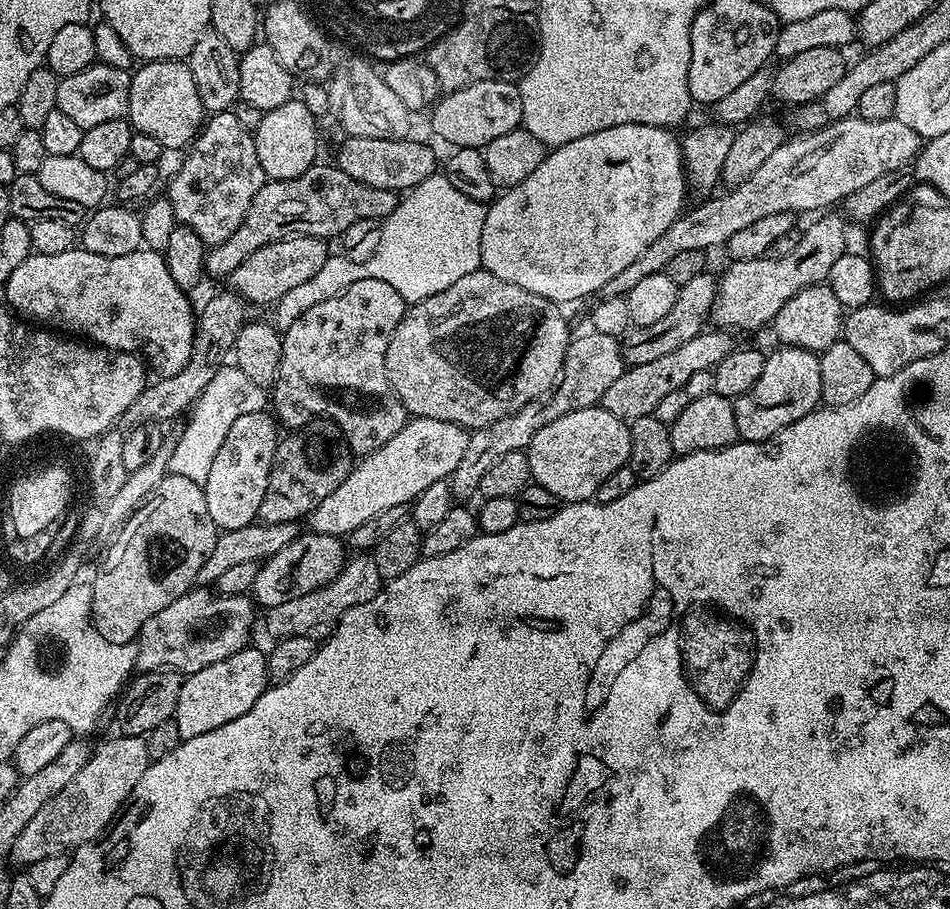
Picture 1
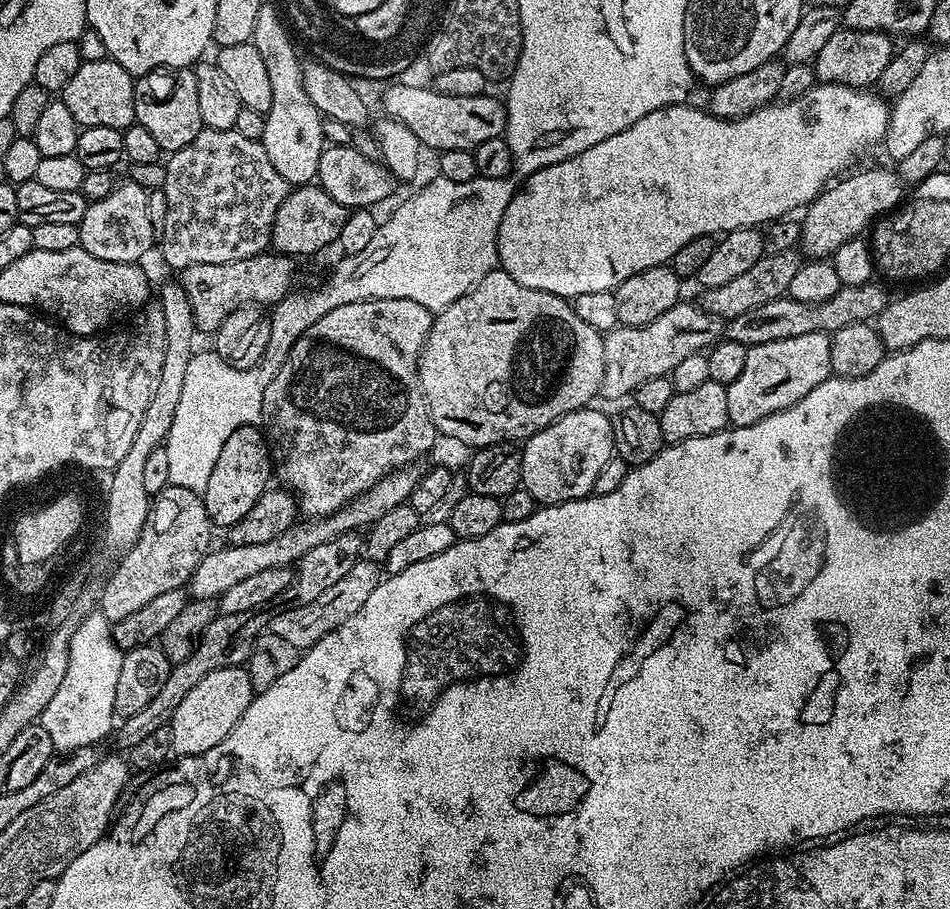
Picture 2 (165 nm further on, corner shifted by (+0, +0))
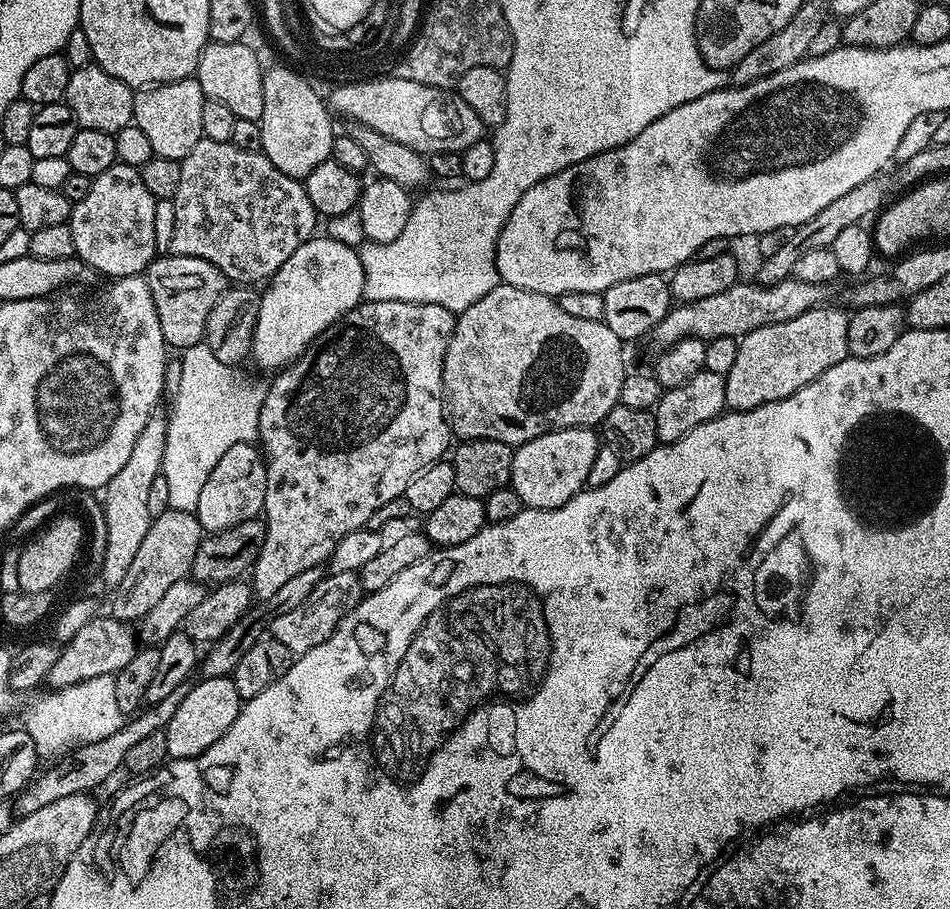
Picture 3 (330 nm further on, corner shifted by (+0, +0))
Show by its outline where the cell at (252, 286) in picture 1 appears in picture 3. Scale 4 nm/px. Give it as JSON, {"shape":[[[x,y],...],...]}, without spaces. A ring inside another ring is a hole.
{"shape":[[[160,254],[148,265],[146,279],[150,294],[154,294],[154,308],[162,325],[164,343],[172,350],[183,350],[201,343],[206,330],[206,318],[214,310],[214,302],[230,286],[230,281],[210,262],[193,256]]]}

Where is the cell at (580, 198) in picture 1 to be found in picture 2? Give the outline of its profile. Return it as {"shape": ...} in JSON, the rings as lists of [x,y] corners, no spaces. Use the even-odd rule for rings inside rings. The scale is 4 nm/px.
{"shape":[[[823,82],[817,83],[815,86],[808,89],[800,96],[793,96],[785,99],[783,102],[773,102],[764,105],[764,107],[754,110],[750,114],[740,116],[737,120],[723,120],[717,116],[713,116],[711,112],[704,108],[691,108],[688,104],[675,104],[669,108],[659,108],[654,110],[650,114],[646,114],[646,118],[638,118],[638,122],[634,122],[634,126],[630,126],[626,130],[622,130],[618,134],[614,134],[614,138],[606,138],[606,142],[598,142],[598,146],[590,146],[590,150],[586,150],[580,156],[570,158],[566,162],[554,162],[554,166],[546,166],[545,168],[539,168],[533,176],[527,177],[517,187],[516,193],[510,198],[510,206],[506,206],[506,214],[502,214],[502,222],[498,226],[498,254],[500,259],[498,261],[499,267],[510,274],[510,278],[514,278],[518,282],[522,282],[522,286],[530,286],[531,288],[540,288],[543,292],[549,292],[555,296],[563,296],[565,298],[571,298],[578,294],[591,294],[594,290],[606,290],[611,292],[616,289],[622,282],[626,282],[626,278],[634,278],[634,274],[642,274],[642,270],[650,270],[654,266],[659,264],[667,265],[672,261],[678,250],[682,249],[682,246],[690,242],[691,239],[702,238],[703,236],[713,236],[717,234],[723,234],[725,232],[733,232],[739,228],[756,228],[757,226],[767,225],[773,220],[778,220],[787,217],[796,207],[807,206],[824,191],[825,188],[829,187],[830,182],[835,181],[841,174],[847,173],[849,169],[853,167],[852,163],[863,154],[867,148],[872,148],[881,143],[884,139],[884,135],[888,132],[888,119],[890,117],[890,108],[879,95],[871,96],[871,91],[861,90],[859,88],[851,88],[849,84],[825,84]]]}

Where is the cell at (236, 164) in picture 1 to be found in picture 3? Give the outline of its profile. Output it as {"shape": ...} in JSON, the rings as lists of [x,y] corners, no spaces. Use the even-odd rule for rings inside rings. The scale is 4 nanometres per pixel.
{"shape":[[[202,139],[198,142],[198,146],[194,146],[194,150],[190,150],[190,154],[186,154],[186,158],[179,163],[181,177],[176,195],[171,199],[174,206],[174,238],[172,239],[171,251],[175,255],[202,258],[206,262],[218,266],[220,273],[230,282],[235,282],[240,286],[256,286],[259,285],[259,280],[261,282],[271,280],[273,274],[282,266],[282,262],[286,262],[286,258],[290,258],[290,254],[294,254],[294,250],[298,250],[298,246],[302,246],[317,235],[316,220],[318,221],[318,213],[314,210],[303,183],[282,174],[282,170],[278,170],[278,166],[274,166],[274,162],[270,162],[270,158],[266,158],[263,152],[259,150],[251,152],[248,148],[239,148],[236,142],[214,142],[213,140]]]}

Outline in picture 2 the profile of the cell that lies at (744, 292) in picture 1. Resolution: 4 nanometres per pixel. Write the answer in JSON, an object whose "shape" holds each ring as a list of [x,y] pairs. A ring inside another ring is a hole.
{"shape":[[[868,168],[865,172],[855,172],[837,179],[807,205],[808,217],[803,217],[799,242],[799,247],[804,248],[805,257],[830,258],[838,246],[842,246],[842,242],[857,239],[864,227],[867,229],[901,203],[906,185],[893,169],[891,172],[888,168]]]}

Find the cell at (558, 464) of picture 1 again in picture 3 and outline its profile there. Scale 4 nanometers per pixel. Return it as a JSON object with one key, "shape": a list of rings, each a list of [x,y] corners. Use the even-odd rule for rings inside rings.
{"shape":[[[558,428],[519,445],[512,454],[510,486],[522,498],[525,508],[560,508],[584,491],[594,454],[602,446],[592,428]]]}

